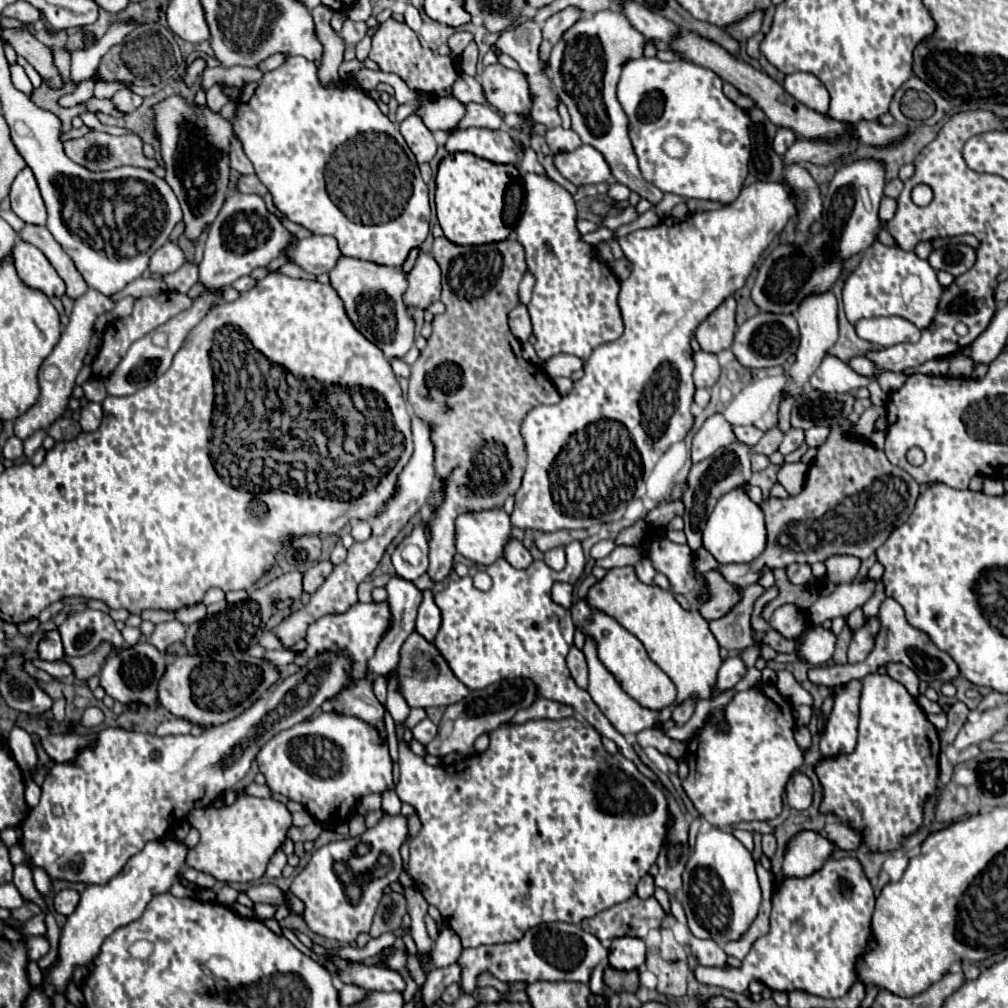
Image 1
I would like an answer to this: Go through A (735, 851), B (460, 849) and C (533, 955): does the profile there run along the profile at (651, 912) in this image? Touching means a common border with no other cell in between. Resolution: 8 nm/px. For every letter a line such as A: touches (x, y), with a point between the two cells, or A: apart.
A: apart
B: touches (606, 908)
C: touches (591, 933)

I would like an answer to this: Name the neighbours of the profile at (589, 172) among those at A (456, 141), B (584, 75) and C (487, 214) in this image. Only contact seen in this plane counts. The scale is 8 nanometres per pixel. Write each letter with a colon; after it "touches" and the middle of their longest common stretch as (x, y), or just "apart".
A: apart
B: touches (603, 156)
C: apart

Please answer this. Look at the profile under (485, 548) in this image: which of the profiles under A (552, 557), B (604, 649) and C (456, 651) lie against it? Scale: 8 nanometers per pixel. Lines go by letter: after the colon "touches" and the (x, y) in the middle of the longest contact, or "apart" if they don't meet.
A: apart
B: apart
C: touches (487, 565)

